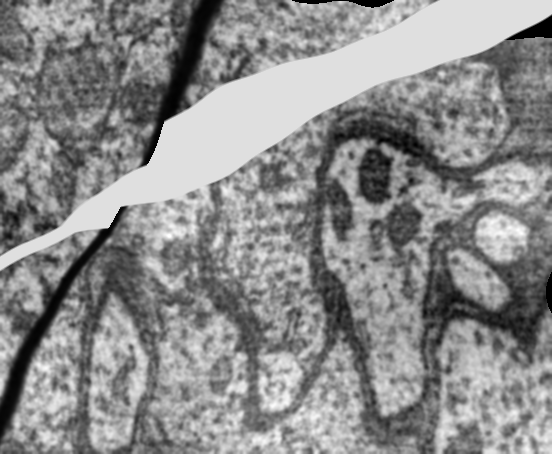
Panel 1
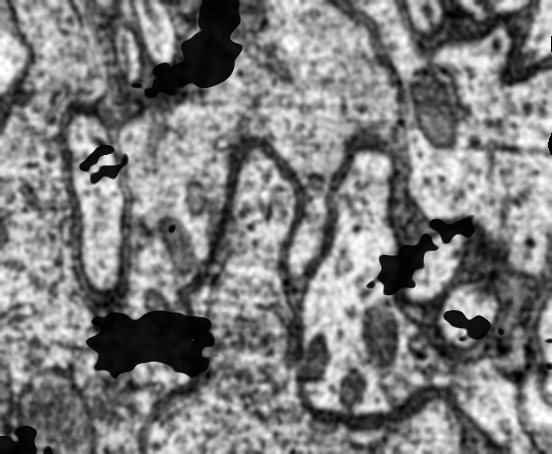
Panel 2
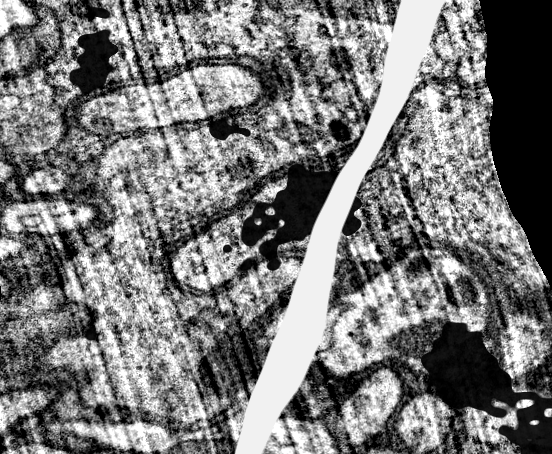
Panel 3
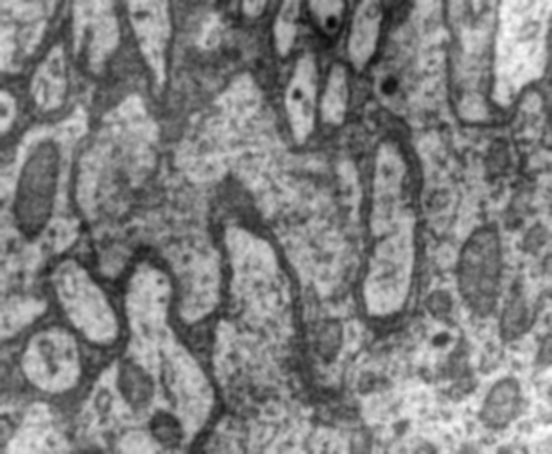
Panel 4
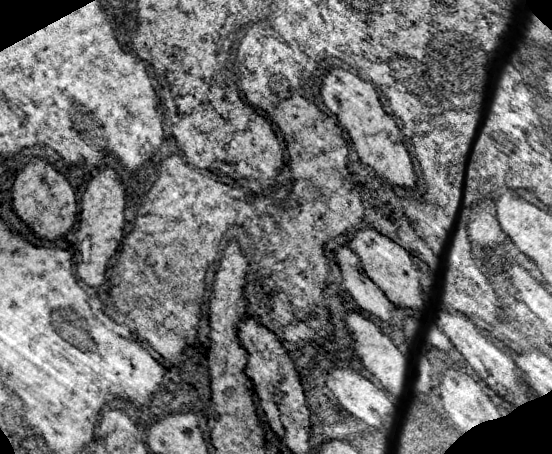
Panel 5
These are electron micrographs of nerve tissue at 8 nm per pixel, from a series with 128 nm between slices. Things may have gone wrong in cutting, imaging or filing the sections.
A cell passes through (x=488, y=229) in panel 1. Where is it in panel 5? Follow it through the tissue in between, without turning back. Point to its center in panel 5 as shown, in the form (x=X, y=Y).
(x=43, y=198)

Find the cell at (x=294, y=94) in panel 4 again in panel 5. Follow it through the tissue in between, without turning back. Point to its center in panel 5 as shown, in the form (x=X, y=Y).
(x=369, y=297)

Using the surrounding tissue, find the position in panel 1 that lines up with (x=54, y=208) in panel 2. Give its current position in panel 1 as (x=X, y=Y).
(x=68, y=315)

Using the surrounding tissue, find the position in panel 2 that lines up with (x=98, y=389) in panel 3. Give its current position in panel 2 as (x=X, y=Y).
(x=341, y=54)

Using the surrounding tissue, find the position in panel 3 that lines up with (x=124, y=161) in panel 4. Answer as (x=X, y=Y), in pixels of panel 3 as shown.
(x=199, y=375)

